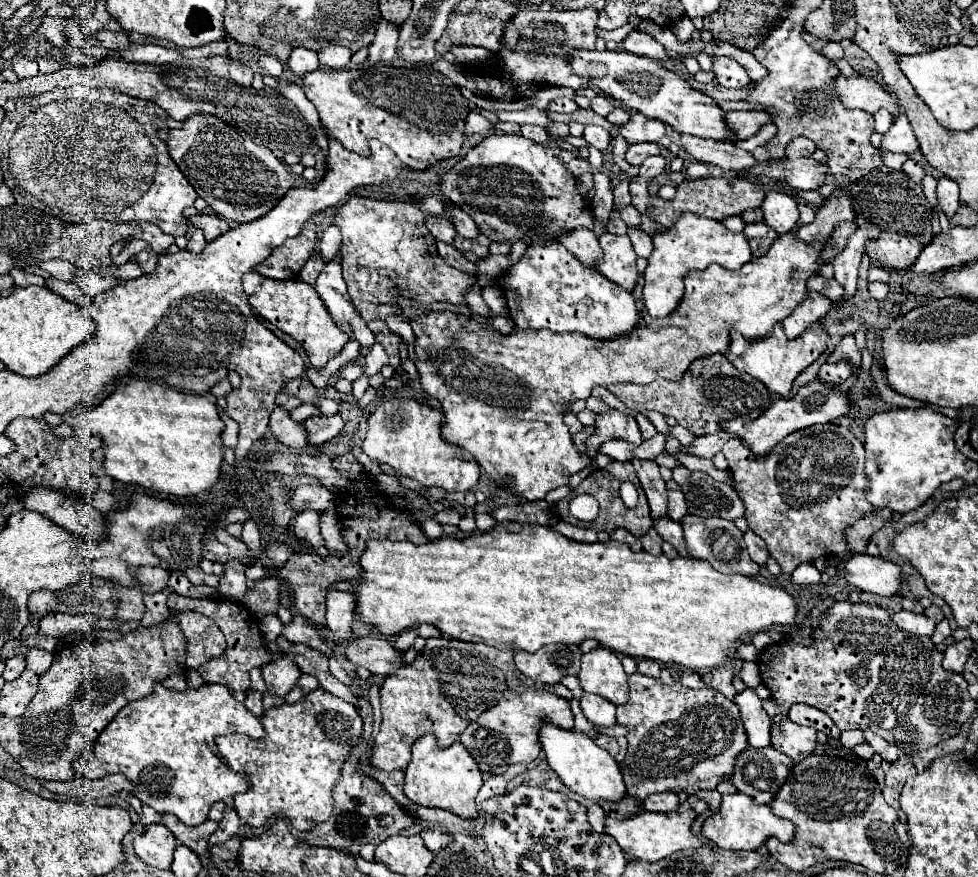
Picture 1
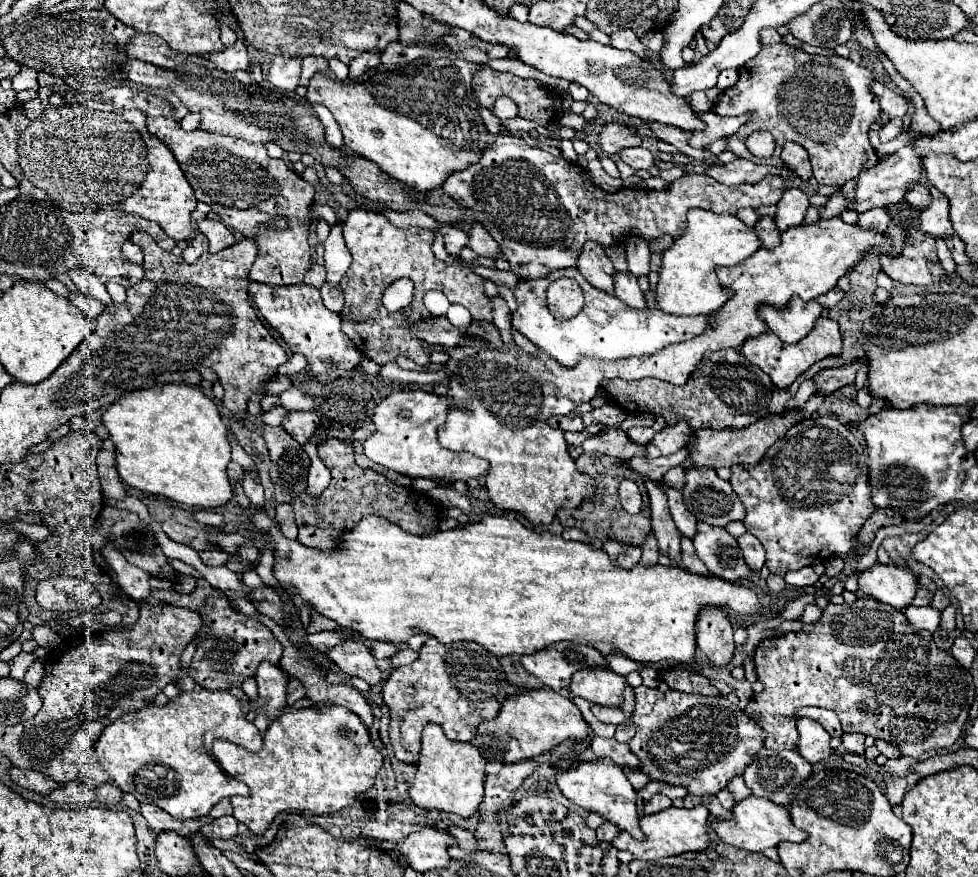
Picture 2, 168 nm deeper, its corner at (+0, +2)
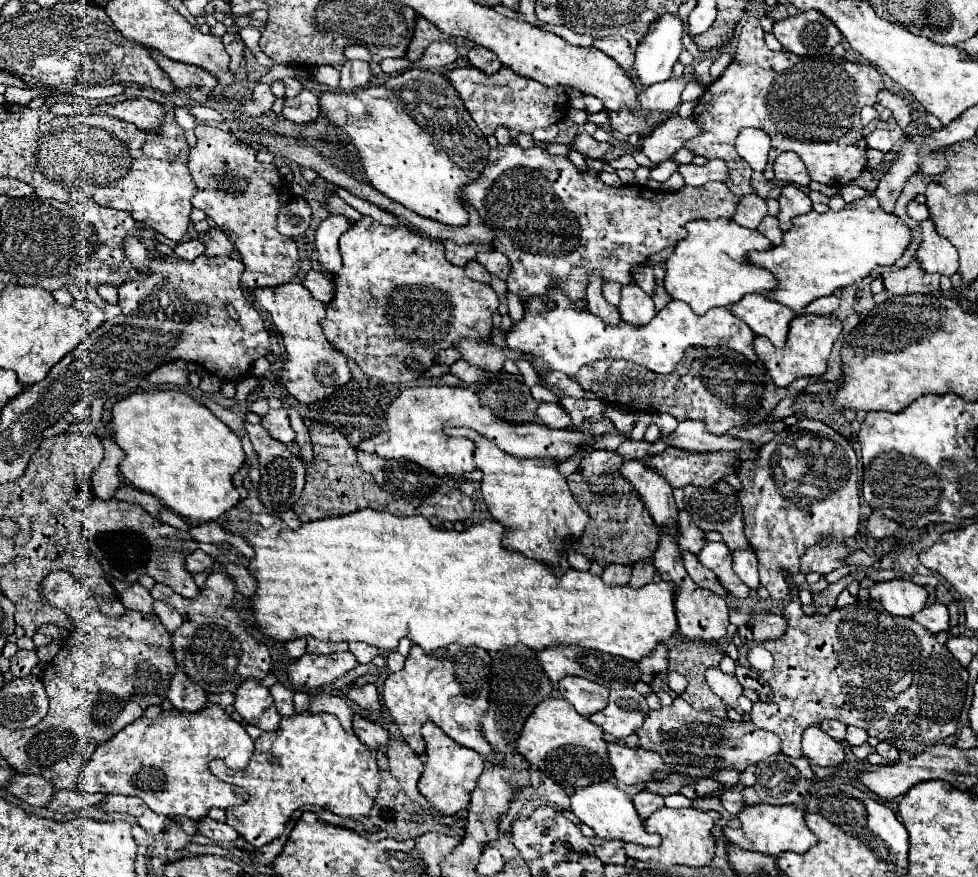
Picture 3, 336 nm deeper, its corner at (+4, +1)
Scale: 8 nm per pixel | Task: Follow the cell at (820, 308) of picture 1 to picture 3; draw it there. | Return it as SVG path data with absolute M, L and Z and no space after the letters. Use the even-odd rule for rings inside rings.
M750 293L730 307L730 311L742 319L756 335L764 335L772 345L780 347L788 339L788 329L796 313L778 301L770 301L764 295Z

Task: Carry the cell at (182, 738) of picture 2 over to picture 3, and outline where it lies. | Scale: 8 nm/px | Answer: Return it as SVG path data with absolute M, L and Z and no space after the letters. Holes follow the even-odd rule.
M208 701L200 711L162 711L158 717L140 717L134 723L126 725L120 733L110 737L108 741L100 743L90 757L88 765L82 769L78 777L78 789L86 793L120 793L120 795L136 795L140 797L154 813L166 815L166 817L188 817L192 821L198 821L208 815L212 807L228 809L234 805L242 805L248 801L248 793L244 793L242 787L228 785L220 779L216 779L208 763L212 759L224 759L228 767L232 769L244 769L254 753L254 741L246 733L244 725L234 721L230 715L224 713L224 707L220 703Z

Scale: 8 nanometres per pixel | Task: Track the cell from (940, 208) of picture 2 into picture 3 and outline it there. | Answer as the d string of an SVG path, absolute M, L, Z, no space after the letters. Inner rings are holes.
M924 219L918 223L922 241L918 247L916 257L922 263L922 269L928 273L940 273L940 275L954 275L958 271L958 253L954 245L936 233L936 225L932 225L932 219Z

